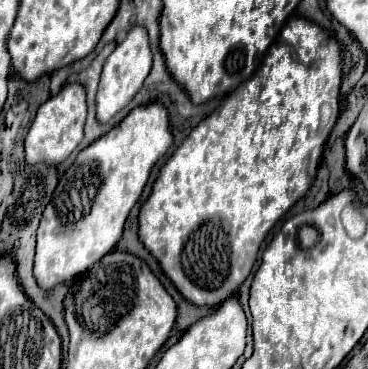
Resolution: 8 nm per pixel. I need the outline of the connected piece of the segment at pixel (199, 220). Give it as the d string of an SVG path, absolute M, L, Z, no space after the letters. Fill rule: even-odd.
M294 16L286 22L284 30L278 34L278 40L276 40L280 46L282 42L290 46L290 52L282 52L282 48L272 48L272 68L270 68L270 50L260 66L260 70L256 70L256 74L240 84L208 118L204 118L188 136L186 140L174 150L174 154L162 164L160 168L160 174L152 186L152 194L148 196L148 200L142 204L140 208L140 240L144 242L144 246L152 252L152 256L160 262L162 270L166 272L166 276L174 282L174 286L178 288L178 292L192 304L196 306L218 306L222 304L226 298L234 296L236 290L240 288L240 284L248 278L248 274L252 272L252 266L256 262L256 254L260 250L260 244L262 240L268 236L268 232L272 230L272 226L280 220L280 216L290 208L294 206L310 188L314 176L316 176L316 166L320 162L320 156L322 156L322 148L324 148L324 142L338 118L338 112L340 112L340 84L342 84L342 50L340 50L340 44L338 40L326 32L324 28L320 28L318 24L302 18L302 16ZM296 56L298 62L302 62L304 66L298 68L298 62L292 66L292 60L286 60L286 58L292 58ZM282 78L290 78L292 82L290 84L282 84Z

